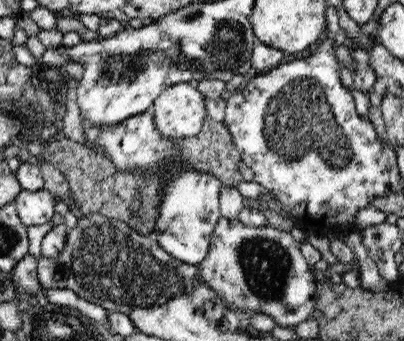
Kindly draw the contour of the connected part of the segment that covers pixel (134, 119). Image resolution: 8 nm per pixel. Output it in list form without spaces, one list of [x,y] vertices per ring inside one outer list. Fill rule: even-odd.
[[[150,108],[141,114],[136,114],[119,122],[119,124],[111,124],[111,126],[95,126],[91,124],[84,116],[81,116],[81,124],[83,128],[83,134],[85,138],[85,144],[87,148],[93,149],[97,154],[101,154],[111,159],[111,163],[115,169],[119,172],[131,172],[131,173],[148,173],[157,174],[161,179],[161,203],[159,206],[159,216],[155,218],[155,224],[153,224],[153,232],[155,232],[155,238],[157,242],[163,247],[171,256],[174,256],[181,262],[187,264],[198,265],[209,252],[209,245],[211,237],[215,232],[215,227],[221,218],[220,213],[220,194],[222,189],[222,182],[213,174],[197,170],[188,164],[184,164],[182,160],[178,160],[180,155],[180,139],[169,138],[163,136],[159,129],[156,127],[153,109]],[[175,220],[175,232],[167,232],[169,224]]]

